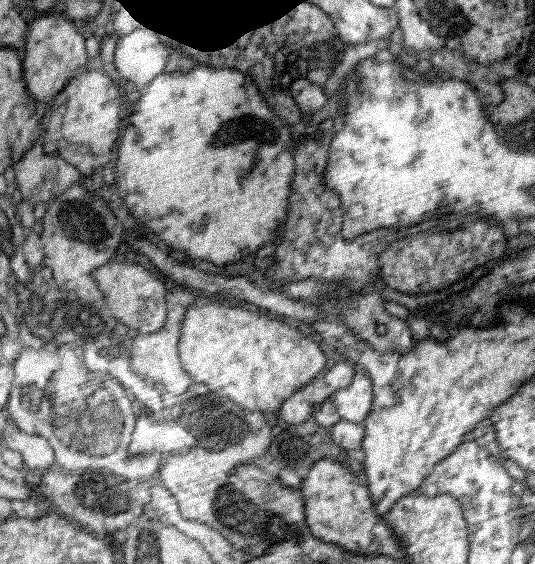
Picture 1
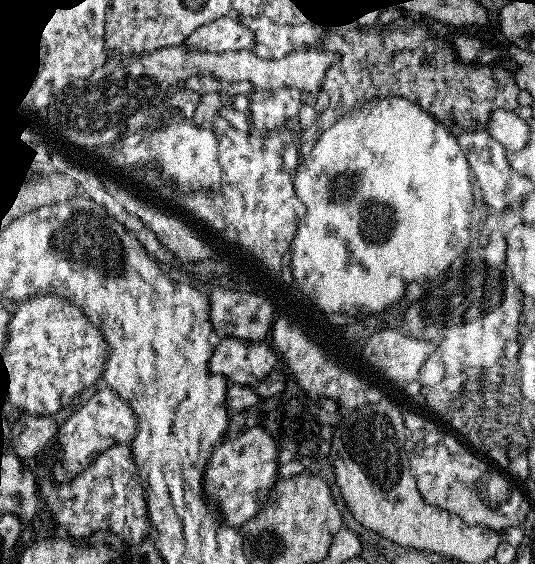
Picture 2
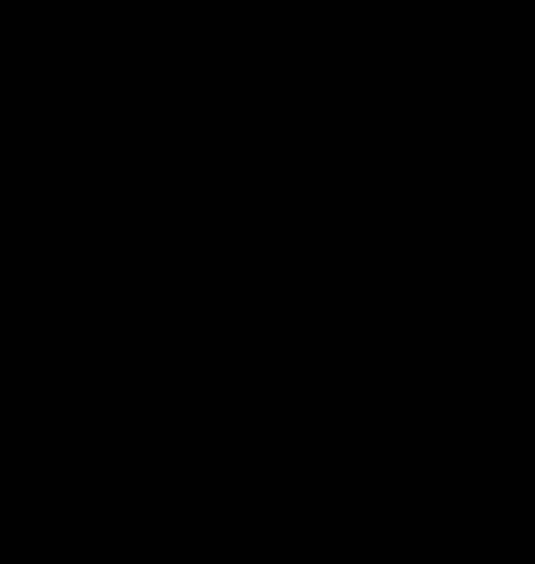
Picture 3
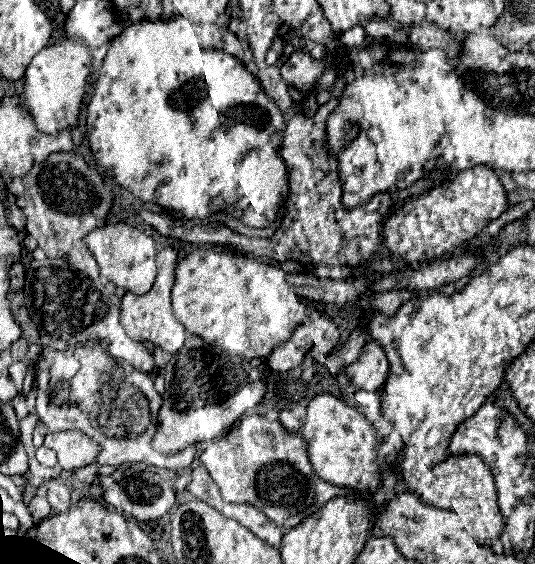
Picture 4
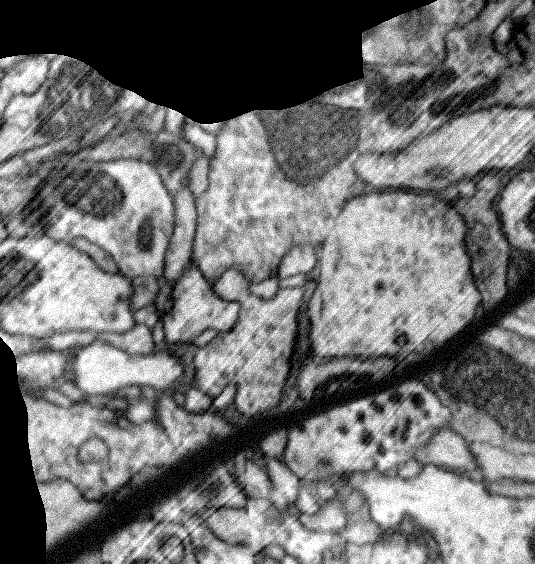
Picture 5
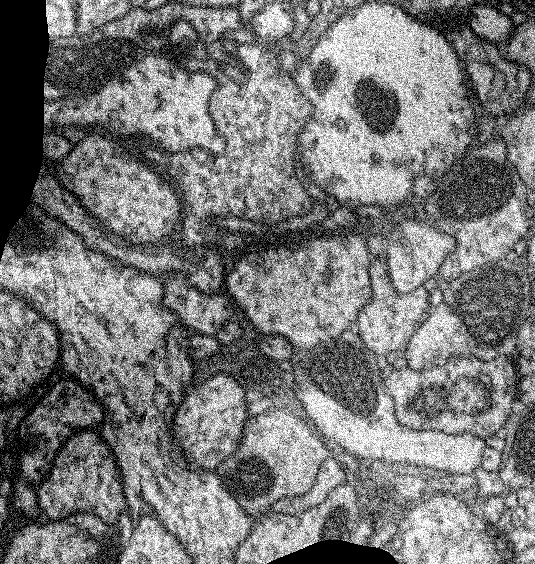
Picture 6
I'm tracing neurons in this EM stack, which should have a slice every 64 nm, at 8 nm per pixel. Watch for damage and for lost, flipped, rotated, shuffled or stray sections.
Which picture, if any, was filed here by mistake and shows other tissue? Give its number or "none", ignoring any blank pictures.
5

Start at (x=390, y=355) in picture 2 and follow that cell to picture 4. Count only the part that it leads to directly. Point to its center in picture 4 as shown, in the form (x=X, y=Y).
(x=126, y=257)

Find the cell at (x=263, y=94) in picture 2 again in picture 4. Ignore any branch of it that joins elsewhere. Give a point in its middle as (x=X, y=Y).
(x=299, y=71)

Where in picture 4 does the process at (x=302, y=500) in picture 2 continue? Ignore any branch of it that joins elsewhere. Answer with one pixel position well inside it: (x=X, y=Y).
(x=258, y=463)

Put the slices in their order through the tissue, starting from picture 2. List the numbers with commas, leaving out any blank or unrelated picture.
2, 6, 4, 1

